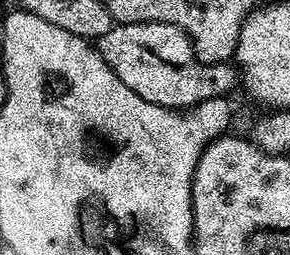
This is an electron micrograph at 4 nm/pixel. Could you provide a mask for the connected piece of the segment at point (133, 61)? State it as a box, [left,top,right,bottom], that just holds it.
[95,21,235,109]

